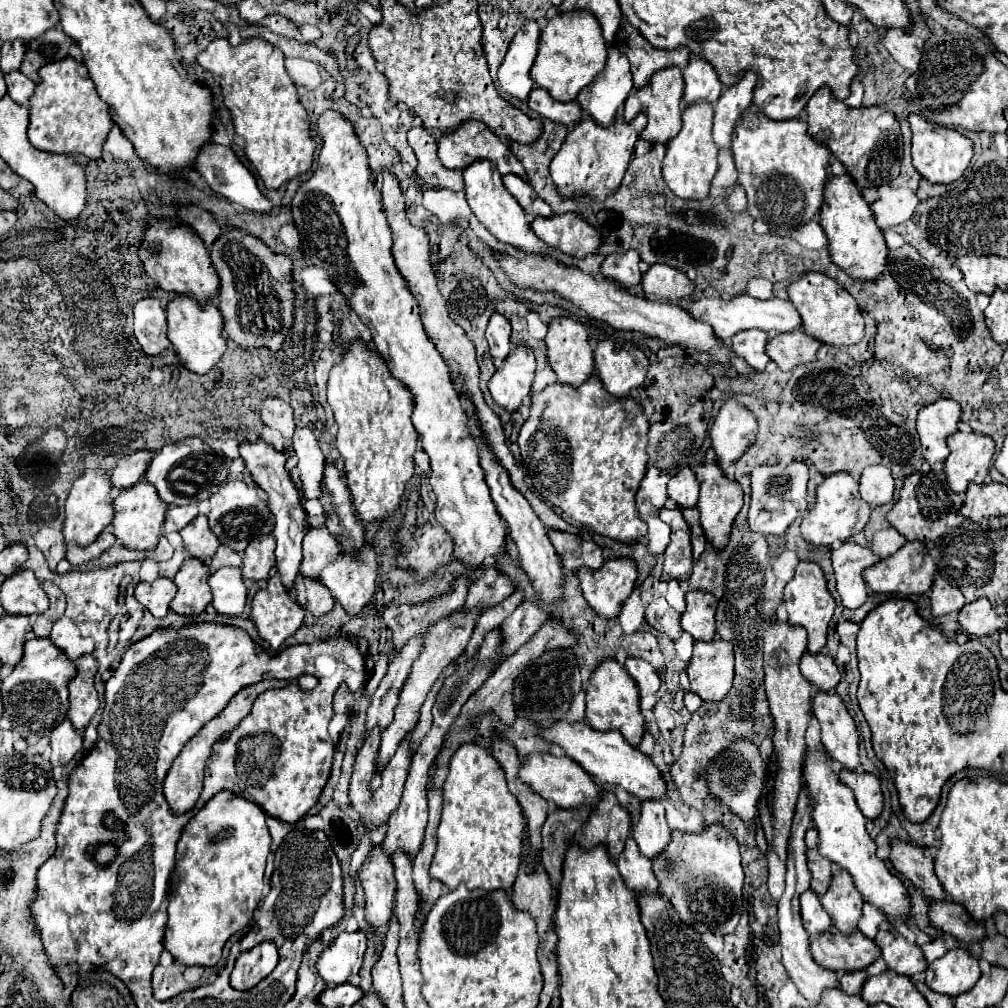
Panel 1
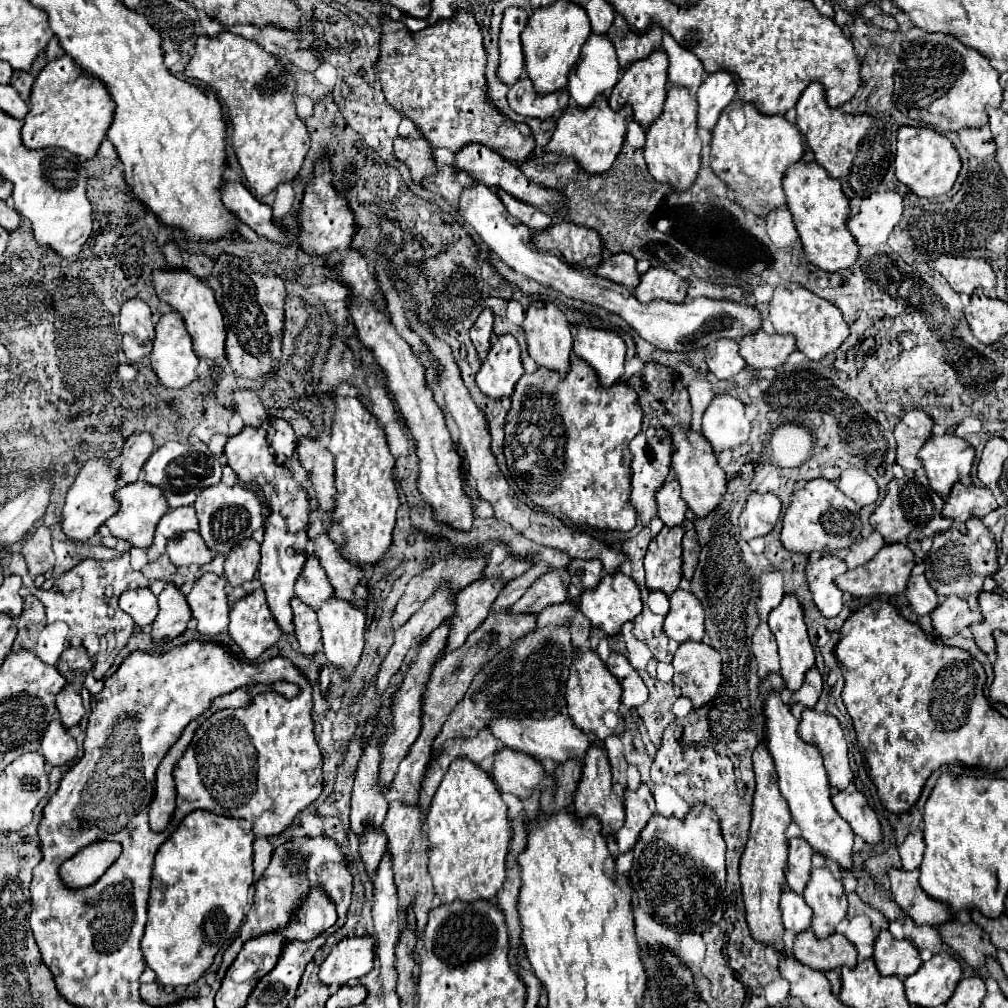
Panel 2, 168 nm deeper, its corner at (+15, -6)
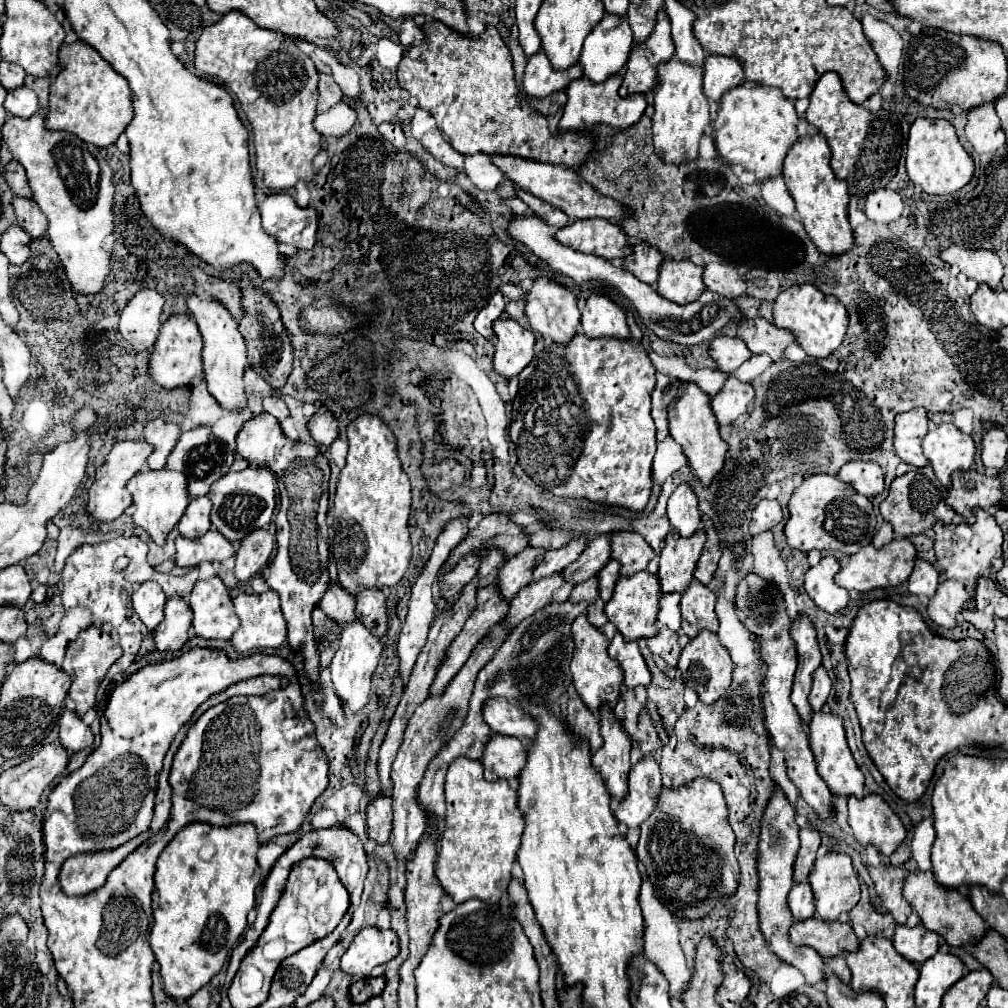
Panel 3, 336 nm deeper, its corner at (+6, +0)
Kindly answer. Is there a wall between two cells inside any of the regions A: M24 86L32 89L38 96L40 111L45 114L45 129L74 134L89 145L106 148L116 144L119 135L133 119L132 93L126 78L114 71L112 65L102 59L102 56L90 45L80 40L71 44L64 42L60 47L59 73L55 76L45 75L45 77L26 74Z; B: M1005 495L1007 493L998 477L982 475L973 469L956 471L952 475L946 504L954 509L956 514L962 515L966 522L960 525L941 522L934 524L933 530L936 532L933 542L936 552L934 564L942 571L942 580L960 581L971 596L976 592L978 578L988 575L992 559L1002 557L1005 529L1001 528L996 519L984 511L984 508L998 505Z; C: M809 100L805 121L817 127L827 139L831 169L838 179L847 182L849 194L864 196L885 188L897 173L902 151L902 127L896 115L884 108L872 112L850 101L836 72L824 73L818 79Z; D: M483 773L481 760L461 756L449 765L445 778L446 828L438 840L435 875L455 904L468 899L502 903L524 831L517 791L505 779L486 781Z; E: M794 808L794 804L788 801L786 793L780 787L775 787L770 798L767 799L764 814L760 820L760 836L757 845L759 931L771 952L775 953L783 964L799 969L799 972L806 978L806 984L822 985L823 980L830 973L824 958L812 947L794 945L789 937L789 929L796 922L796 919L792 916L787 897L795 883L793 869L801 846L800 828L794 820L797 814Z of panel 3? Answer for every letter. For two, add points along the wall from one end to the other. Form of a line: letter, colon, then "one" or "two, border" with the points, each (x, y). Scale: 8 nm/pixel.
A: two, border (52, 76), (48, 89), (47, 109), (44, 113)
B: two, border (983, 509), (976, 507), (972, 511), (974, 520), (971, 523), (965, 523)
C: one
D: one
E: one

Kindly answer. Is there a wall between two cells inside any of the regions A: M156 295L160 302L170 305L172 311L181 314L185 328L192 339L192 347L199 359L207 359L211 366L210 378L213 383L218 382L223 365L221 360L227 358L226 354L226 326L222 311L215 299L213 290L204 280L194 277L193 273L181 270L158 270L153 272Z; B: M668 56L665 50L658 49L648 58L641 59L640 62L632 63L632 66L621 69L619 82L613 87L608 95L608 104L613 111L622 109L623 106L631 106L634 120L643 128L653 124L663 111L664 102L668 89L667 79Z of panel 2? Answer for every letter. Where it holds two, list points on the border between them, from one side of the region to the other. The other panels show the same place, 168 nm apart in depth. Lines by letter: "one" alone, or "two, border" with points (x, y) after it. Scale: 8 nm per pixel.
A: one
B: one

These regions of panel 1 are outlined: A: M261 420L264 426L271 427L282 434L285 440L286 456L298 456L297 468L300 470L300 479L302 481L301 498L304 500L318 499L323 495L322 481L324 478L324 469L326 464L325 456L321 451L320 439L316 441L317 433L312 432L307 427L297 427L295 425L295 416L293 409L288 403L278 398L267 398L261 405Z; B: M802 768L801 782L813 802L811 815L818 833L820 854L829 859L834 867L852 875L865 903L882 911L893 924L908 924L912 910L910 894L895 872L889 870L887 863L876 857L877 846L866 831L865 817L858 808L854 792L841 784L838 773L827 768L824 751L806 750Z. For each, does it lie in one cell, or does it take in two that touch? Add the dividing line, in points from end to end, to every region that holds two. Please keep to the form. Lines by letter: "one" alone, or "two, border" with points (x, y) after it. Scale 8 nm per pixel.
A: two, border (297, 427), (292, 434), (292, 443), (290, 445), (295, 454)
B: one

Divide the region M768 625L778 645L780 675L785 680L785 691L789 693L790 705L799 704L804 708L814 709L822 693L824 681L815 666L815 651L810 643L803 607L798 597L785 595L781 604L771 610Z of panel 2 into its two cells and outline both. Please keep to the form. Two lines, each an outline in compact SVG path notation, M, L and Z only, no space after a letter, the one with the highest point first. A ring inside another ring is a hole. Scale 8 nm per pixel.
M785 595L773 610L771 610L768 625L778 645L780 658L780 675L785 680L785 691L793 694L803 684L805 674L815 666L815 651L810 643L808 629L804 620L803 607L795 595Z
M816 666L811 667L805 678L803 684L795 691L793 694L789 694L790 705L802 705L804 708L814 709L819 701L821 691L823 690L824 681L822 675L820 675L819 670Z

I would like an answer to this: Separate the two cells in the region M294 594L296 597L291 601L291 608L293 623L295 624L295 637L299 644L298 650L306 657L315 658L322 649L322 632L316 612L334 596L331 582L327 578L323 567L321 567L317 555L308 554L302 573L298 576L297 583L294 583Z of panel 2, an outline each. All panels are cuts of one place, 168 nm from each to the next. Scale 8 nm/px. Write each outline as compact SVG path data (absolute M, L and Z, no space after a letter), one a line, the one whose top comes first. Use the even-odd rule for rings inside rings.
M308 554L302 573L294 583L294 594L316 612L333 598L333 587L317 555Z
M298 597L291 601L291 608L298 650L306 657L315 658L322 649L322 632L316 611L302 603Z

